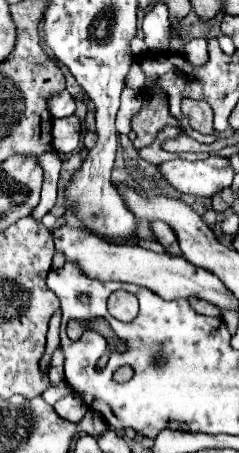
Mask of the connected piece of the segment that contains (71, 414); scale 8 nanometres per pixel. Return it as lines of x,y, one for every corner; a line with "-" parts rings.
54,406
54,410
62,416
62,418
66,418
66,420
70,420
70,422
80,422
82,418
84,418
84,414
86,414
86,406

